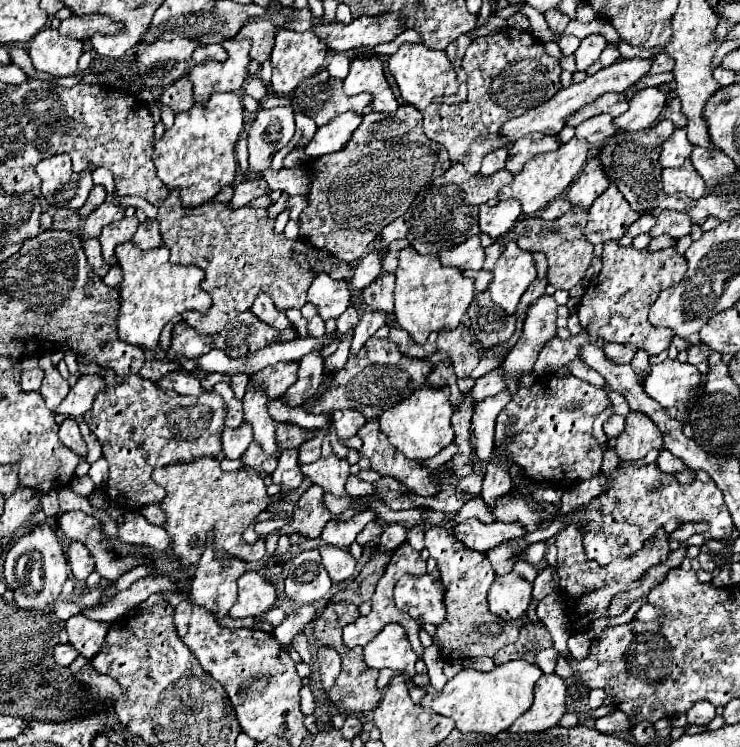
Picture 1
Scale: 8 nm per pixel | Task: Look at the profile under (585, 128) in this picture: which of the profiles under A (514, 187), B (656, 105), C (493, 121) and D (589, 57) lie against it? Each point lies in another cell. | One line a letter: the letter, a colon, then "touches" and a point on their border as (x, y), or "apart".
A: touches (584, 140)
B: touches (614, 125)
C: apart
D: apart

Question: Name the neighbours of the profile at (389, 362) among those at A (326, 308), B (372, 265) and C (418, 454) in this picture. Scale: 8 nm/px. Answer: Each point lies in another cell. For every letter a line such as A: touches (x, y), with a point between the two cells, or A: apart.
A: apart
B: apart
C: touches (402, 400)

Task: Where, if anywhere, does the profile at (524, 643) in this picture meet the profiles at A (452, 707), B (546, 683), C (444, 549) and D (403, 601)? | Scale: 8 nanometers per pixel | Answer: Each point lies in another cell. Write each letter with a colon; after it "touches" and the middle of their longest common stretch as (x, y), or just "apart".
A: touches (516, 659)
B: apart
C: touches (510, 643)
D: apart

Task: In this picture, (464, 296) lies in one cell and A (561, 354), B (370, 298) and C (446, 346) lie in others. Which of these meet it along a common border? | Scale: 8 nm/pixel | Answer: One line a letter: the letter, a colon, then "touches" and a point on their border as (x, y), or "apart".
A: apart
B: touches (393, 292)
C: touches (450, 329)

